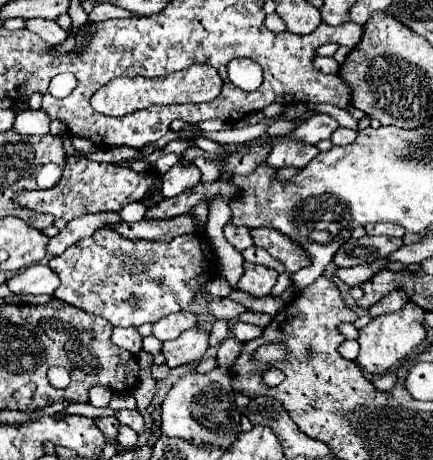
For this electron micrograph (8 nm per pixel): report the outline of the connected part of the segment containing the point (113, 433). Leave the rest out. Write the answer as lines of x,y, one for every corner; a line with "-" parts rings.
114,416
94,418
94,422
96,422
96,426
106,434
108,440
116,440
116,436
118,436
118,424
120,424
120,422
118,422

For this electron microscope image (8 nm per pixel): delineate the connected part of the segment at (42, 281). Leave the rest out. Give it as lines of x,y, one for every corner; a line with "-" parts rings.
38,264
38,266
30,266
30,270
22,270
22,274
12,276
6,282
6,286
14,294
48,294
48,296
52,296
54,290
60,286
60,278
50,266

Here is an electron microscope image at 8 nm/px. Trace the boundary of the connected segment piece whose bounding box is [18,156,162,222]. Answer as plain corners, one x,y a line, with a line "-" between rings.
68,156
64,174
54,188
30,190
26,194
18,194
18,202
22,206
28,206
30,210
46,212
46,214
52,214
54,218
64,218
66,222
70,222
84,214
120,210
130,202
142,200
148,194
148,190
160,188
160,184
162,184
162,178
160,174
154,174
154,172
134,172
132,168
126,168
126,166

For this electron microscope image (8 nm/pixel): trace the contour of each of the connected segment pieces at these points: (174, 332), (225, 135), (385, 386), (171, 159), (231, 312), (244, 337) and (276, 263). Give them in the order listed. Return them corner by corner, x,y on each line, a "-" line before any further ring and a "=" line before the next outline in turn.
178,312
178,314
170,314
170,316
164,316
158,322
154,322
152,324
152,334
160,342
166,342
166,340
178,338
180,332
188,330
190,326
198,326
196,316
190,314
190,312
=
254,124
254,126
244,126
244,128
228,128
220,132
204,132
202,136
212,138
220,144
246,144
250,140
264,136
264,132
266,132
264,124
=
384,374
384,376
376,378
376,380
372,380
372,384
374,384
378,390
388,392
388,390
392,390
392,386
396,384
396,374
=
164,154
164,156
160,156
160,158
154,162
154,168
156,168
160,174
166,174
178,160
180,160
180,154
=
230,298
210,300
210,302
208,302
208,308
210,308
210,312
212,312
216,318
224,318
224,320
234,320
234,318
238,318
240,314
248,312
242,304
232,302
=
238,322
238,324
234,324
234,326
232,326
232,334
234,334
240,342
248,342
248,340
254,340
254,338
262,336
262,328
252,326
252,324
=
248,248
248,250
244,250
242,252
242,256
246,258
246,260
250,260
250,262
254,262
254,264
264,264
264,266
270,266
270,268
274,268
276,272
284,272
284,264
280,262
280,260
274,260
274,258
270,258
270,254
266,252
266,250
258,250
258,248

